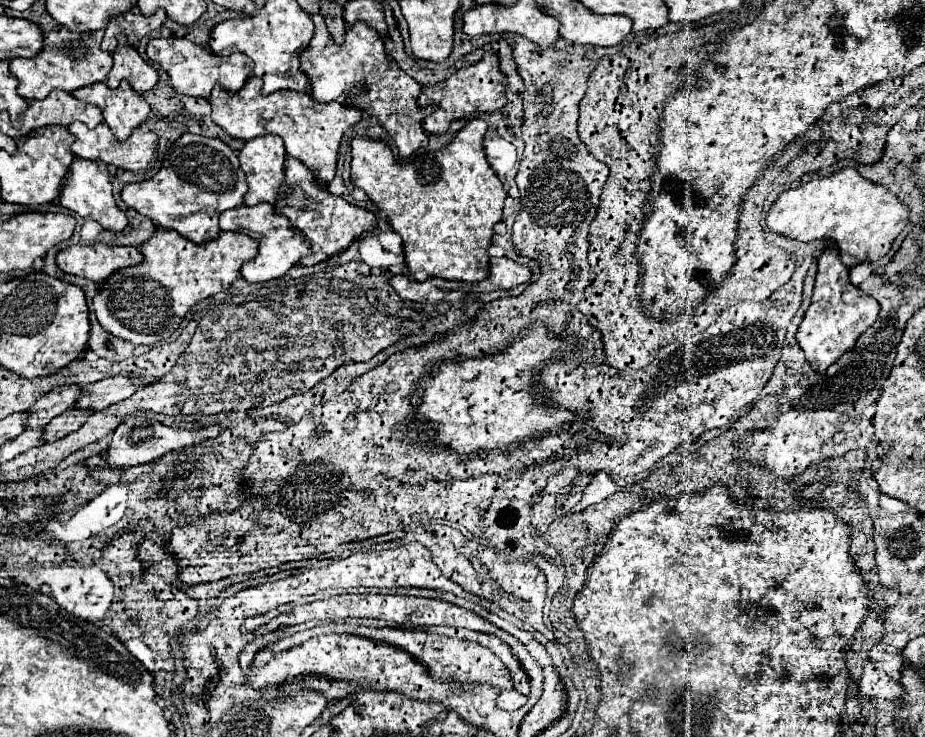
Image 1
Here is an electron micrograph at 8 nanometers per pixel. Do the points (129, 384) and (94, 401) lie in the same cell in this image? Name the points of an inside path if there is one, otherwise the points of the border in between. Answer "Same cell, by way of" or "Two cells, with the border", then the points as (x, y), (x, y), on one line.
Same cell, by way of (112, 396)

